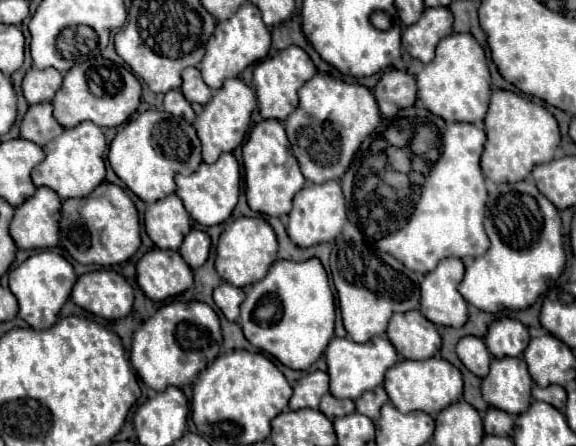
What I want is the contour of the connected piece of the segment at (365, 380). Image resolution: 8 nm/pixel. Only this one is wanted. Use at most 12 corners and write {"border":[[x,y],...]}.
{"border":[[384,337],[326,347],[330,393],[358,399],[398,355]]}

